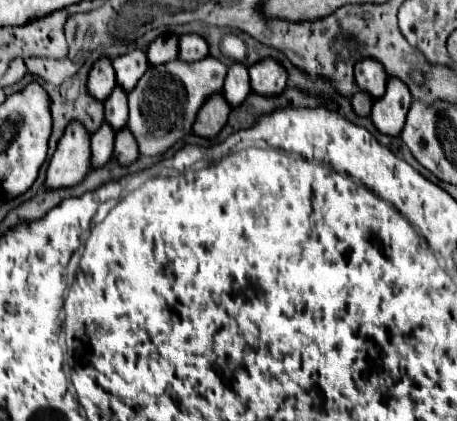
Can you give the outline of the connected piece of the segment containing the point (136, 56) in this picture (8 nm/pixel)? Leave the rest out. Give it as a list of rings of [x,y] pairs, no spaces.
[[[135,49],[135,51],[127,53],[127,55],[121,55],[121,57],[113,59],[113,69],[115,69],[117,85],[125,93],[133,91],[133,87],[137,85],[137,79],[141,79],[141,75],[149,69],[145,51],[143,49]]]

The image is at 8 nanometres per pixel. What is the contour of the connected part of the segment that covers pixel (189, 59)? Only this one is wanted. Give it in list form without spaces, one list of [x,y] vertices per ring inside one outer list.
[[[183,35],[179,39],[179,55],[177,55],[177,59],[185,61],[185,63],[193,63],[193,61],[199,61],[199,59],[203,59],[207,55],[209,55],[207,43],[199,35]]]

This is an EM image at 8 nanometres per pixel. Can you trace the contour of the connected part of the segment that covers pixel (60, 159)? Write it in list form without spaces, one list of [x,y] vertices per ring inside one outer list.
[[[77,121],[71,123],[65,129],[65,135],[61,137],[57,151],[49,161],[45,187],[61,189],[81,183],[83,177],[89,173],[89,161],[91,161],[89,153],[91,153],[89,133],[81,123]]]

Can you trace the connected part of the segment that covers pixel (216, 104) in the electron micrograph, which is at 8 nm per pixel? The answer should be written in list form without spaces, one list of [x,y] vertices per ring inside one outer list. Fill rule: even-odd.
[[[221,93],[213,95],[213,99],[207,99],[207,103],[201,107],[201,111],[193,123],[193,133],[197,137],[213,139],[223,129],[223,125],[227,123],[229,111],[231,109],[229,109],[225,97]]]

